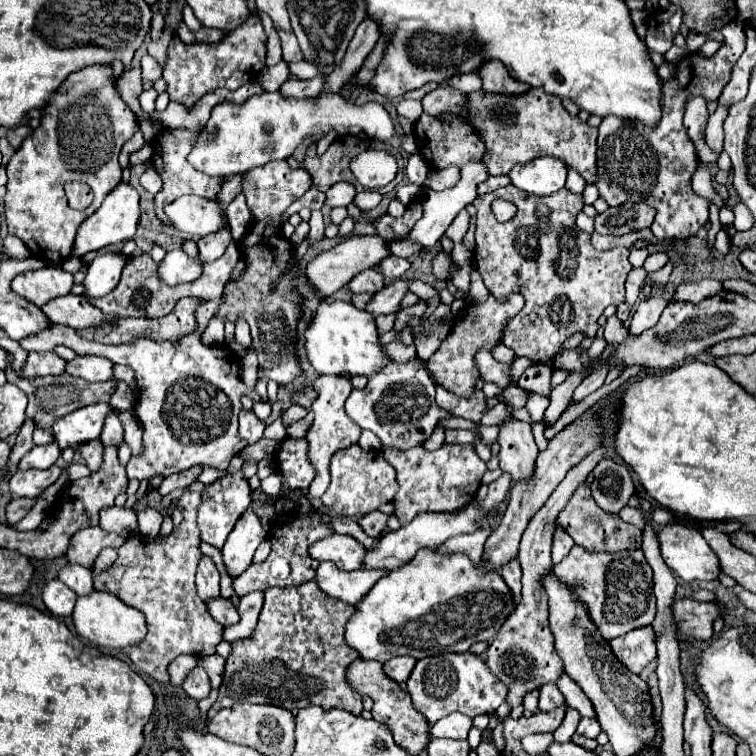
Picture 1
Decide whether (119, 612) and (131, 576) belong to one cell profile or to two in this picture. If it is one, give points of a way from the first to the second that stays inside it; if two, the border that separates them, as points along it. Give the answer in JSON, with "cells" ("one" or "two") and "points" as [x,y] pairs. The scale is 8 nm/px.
{"cells":"two","points":[[94,590],[108,591],[116,595],[123,603],[142,611],[145,616],[146,637],[139,644],[120,651]]}

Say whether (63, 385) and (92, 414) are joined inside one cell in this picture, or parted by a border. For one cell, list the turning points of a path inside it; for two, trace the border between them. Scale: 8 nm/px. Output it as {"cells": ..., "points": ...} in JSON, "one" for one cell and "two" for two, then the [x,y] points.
{"cells":"two","points":[[50,429],[53,423],[57,422],[57,419],[61,419],[61,417],[81,407],[86,407],[88,404],[100,402],[109,404]]}

